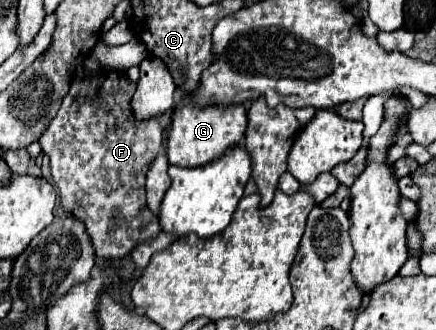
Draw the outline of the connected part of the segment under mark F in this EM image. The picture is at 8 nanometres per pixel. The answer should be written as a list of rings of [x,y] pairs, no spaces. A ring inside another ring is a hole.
[[[101,70],[89,78],[73,78],[71,90],[63,98],[57,116],[49,130],[45,130],[45,136],[39,138],[43,154],[51,158],[51,174],[61,196],[61,206],[85,222],[97,256],[105,260],[121,260],[129,256],[137,244],[161,232],[159,220],[145,204],[145,174],[163,148],[163,128],[157,116],[147,120],[137,120],[133,116],[131,98],[135,90],[137,82],[129,80],[125,72]]]

